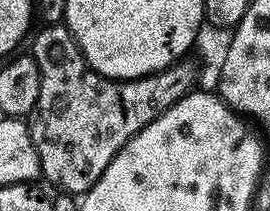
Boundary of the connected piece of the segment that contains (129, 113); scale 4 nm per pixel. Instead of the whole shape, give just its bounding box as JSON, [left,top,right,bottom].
[28,23,197,194]

